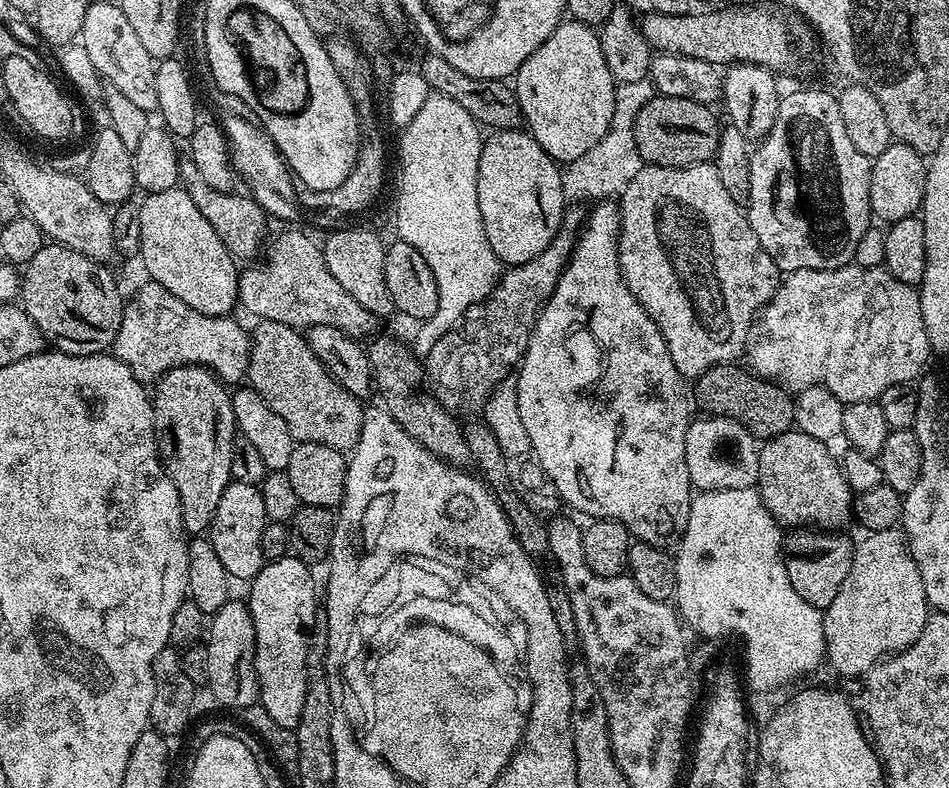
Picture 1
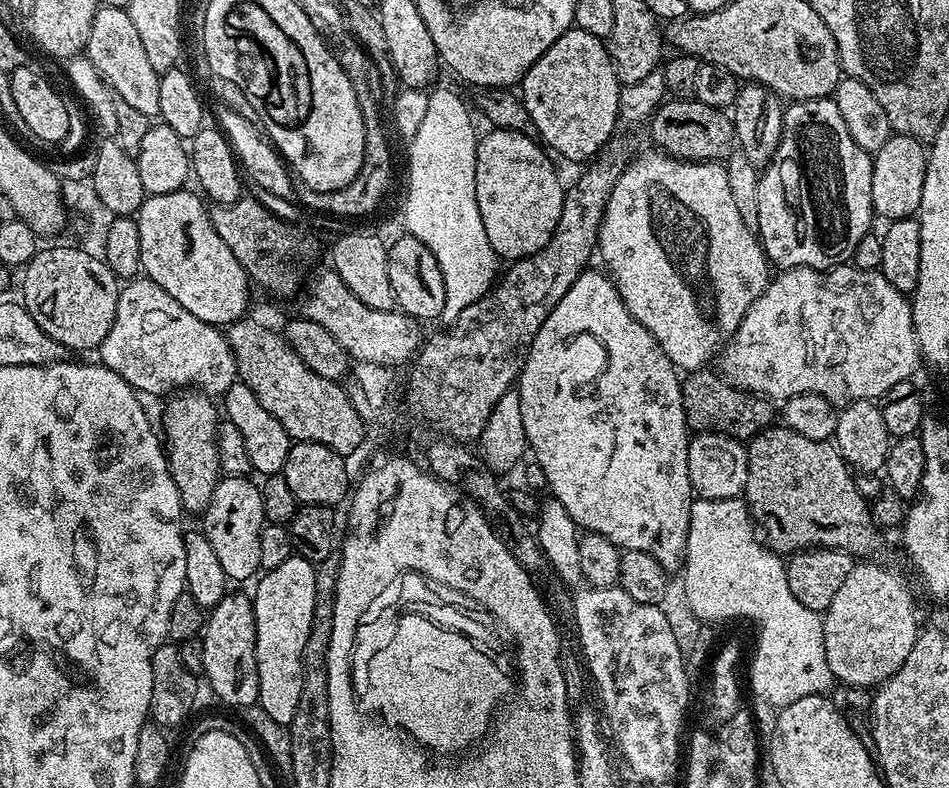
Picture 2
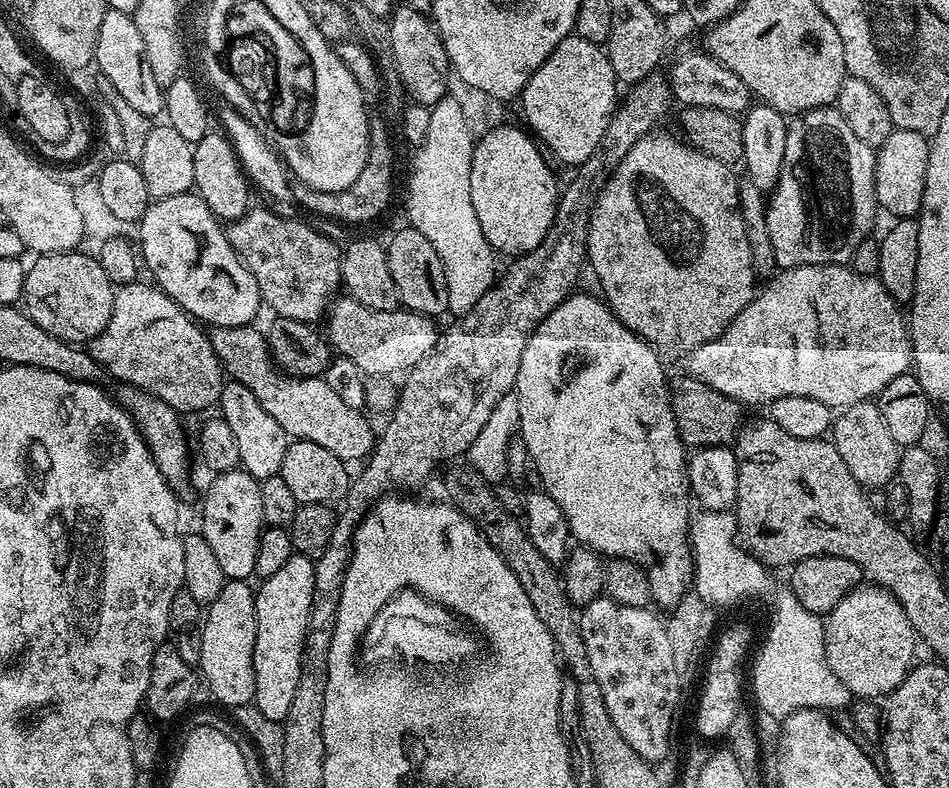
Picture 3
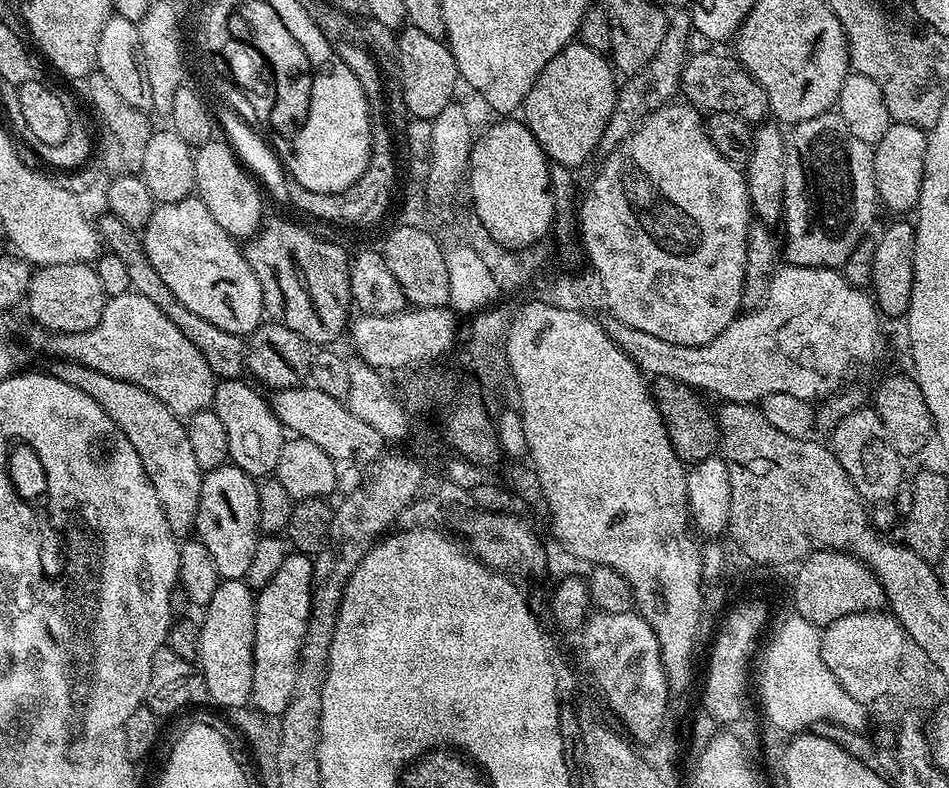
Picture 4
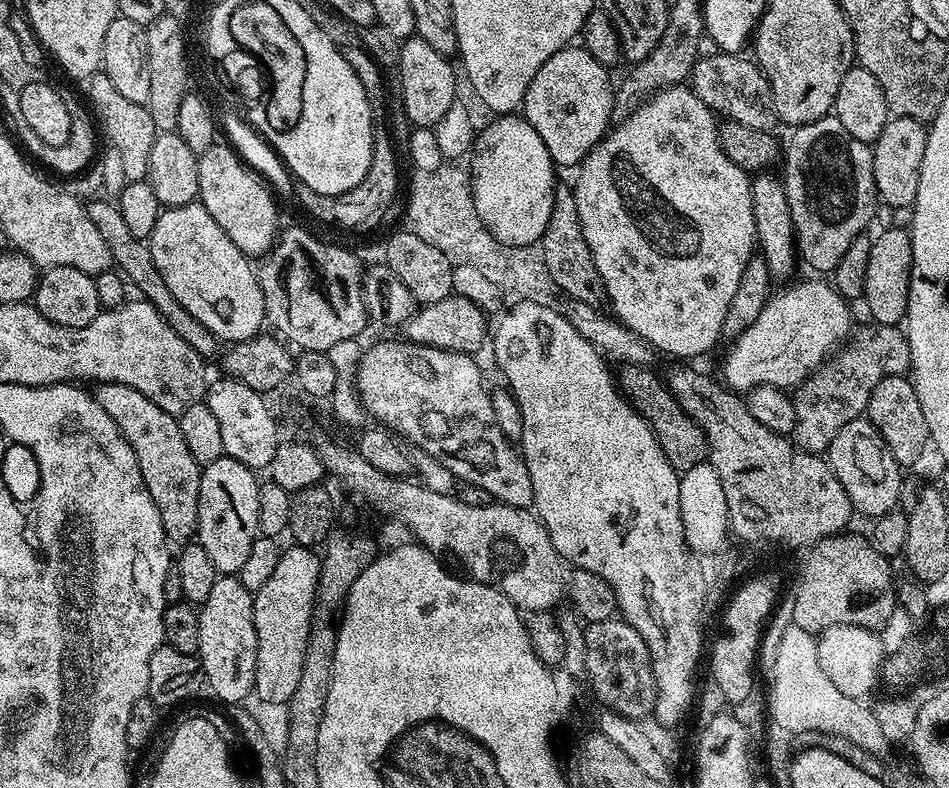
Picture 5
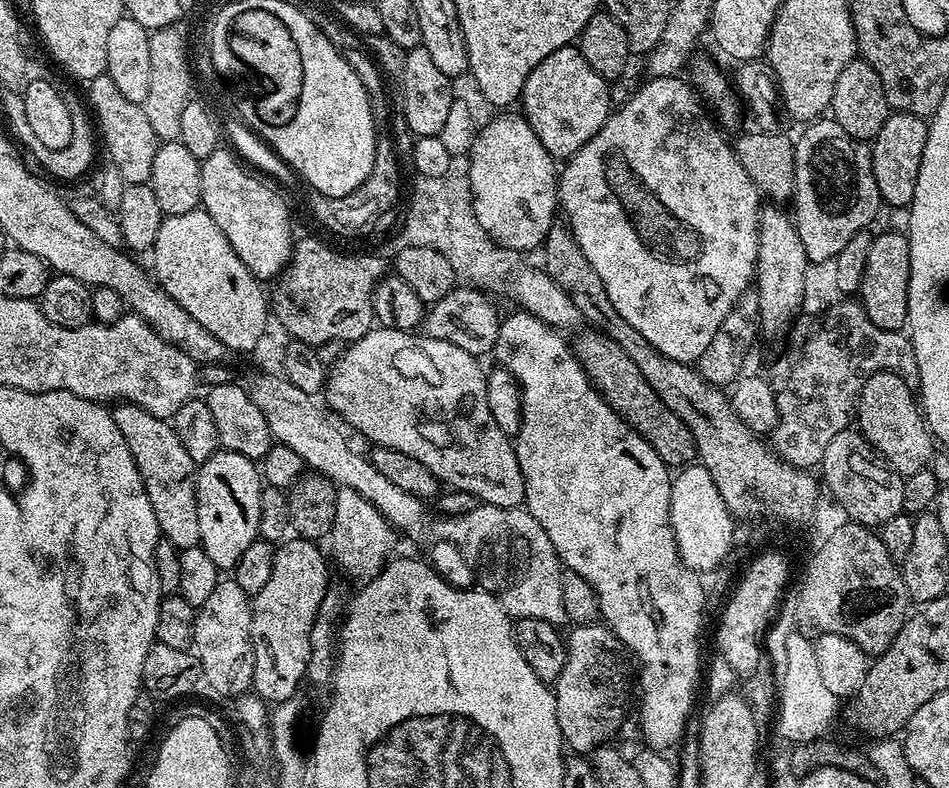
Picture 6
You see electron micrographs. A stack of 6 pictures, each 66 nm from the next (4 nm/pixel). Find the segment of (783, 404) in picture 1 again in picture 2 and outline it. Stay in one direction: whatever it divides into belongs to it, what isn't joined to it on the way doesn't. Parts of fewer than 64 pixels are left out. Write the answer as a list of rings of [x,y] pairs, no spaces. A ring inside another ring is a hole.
[[[705,366],[695,372],[687,373],[680,385],[686,422],[693,433],[724,432],[741,442],[747,442],[764,429],[773,427],[773,401],[766,396],[757,396],[754,392],[736,388],[724,379],[719,371],[711,372],[710,369],[711,367]]]

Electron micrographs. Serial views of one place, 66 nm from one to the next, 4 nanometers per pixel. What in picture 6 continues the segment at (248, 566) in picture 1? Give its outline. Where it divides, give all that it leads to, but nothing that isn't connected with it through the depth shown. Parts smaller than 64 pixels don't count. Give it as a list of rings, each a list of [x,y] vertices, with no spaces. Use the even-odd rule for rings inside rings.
[[[215,452],[196,474],[199,547],[210,554],[210,562],[221,570],[232,570],[250,544],[258,539],[258,514],[262,472],[257,461],[237,452]]]

